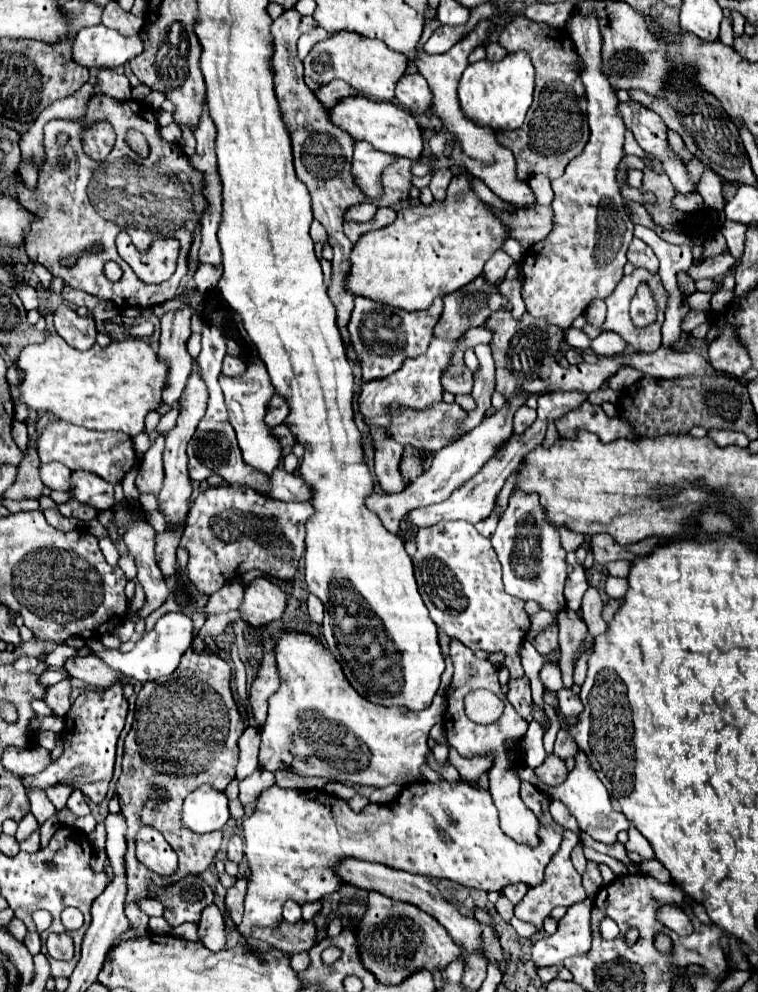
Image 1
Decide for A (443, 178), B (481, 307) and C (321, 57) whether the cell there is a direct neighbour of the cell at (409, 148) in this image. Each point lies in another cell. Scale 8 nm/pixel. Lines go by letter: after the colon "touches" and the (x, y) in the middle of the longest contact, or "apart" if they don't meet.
A: apart
B: apart
C: touches (374, 99)

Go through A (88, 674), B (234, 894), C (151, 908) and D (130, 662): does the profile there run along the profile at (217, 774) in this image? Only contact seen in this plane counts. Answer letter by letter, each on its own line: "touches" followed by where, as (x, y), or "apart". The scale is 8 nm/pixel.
A: apart
B: apart
C: touches (140, 908)
D: touches (173, 671)

